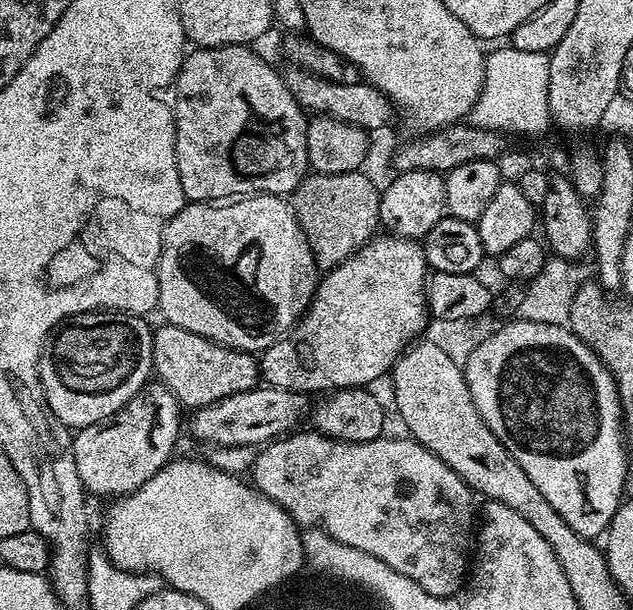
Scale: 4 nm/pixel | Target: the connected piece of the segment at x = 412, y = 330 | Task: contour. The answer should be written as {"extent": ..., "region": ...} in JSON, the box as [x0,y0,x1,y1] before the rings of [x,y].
{"extent":[258,236,430,396],"region":[[[395,236],[373,238],[317,281],[316,295],[294,330],[296,346],[288,342],[287,337],[282,337],[263,351],[258,358],[261,379],[270,386],[298,390],[301,394],[312,396],[315,390],[335,392],[364,388],[372,384],[368,382],[378,381],[383,374],[385,377],[406,347],[423,335],[420,333],[430,321],[426,289],[429,274],[430,267],[419,241]]]}

